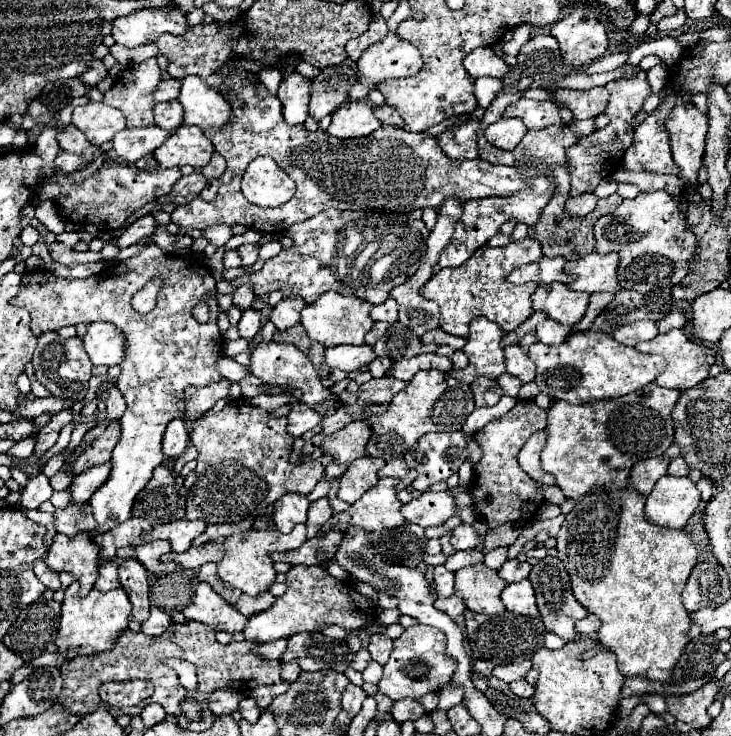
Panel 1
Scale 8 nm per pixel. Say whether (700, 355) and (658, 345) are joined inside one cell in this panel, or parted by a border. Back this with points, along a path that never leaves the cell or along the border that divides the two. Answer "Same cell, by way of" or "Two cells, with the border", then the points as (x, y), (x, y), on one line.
Same cell, by way of (693, 353)

